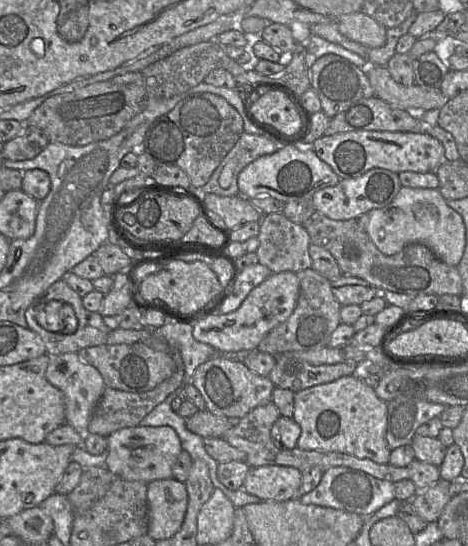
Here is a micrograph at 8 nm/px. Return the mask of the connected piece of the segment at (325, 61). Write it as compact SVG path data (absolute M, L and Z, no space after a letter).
M326 54L312 62L310 84L321 101L321 111L330 119L360 99L375 96L365 69L336 54Z

